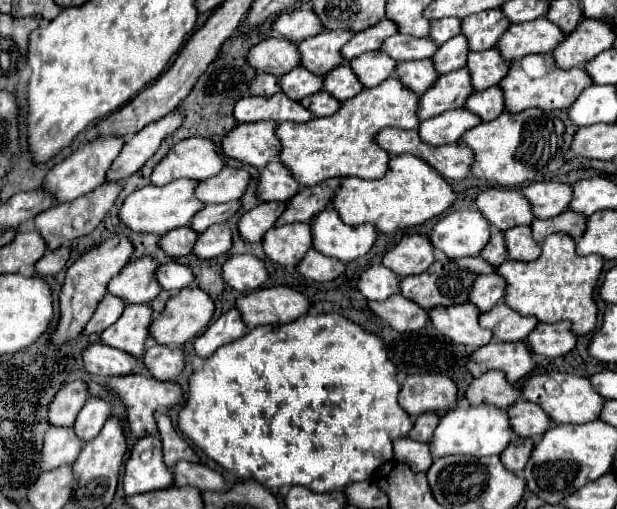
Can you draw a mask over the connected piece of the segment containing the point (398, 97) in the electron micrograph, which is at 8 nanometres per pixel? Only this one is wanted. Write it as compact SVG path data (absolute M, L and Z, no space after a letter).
M390 76L388 80L384 80L382 84L378 84L376 88L364 88L362 92L358 92L354 98L348 98L340 104L340 110L332 116L326 118L312 118L304 124L288 124L288 122L280 122L276 124L276 138L280 140L280 154L278 160L292 172L294 180L300 186L312 186L312 184L320 184L332 176L328 174L348 174L348 176L356 176L356 178L364 178L364 180L376 180L380 176L386 174L388 168L388 160L390 154L380 150L380 146L374 146L374 134L380 128L392 126L392 128L418 128L420 120L416 116L416 104L418 104L418 94L406 90L398 78Z

